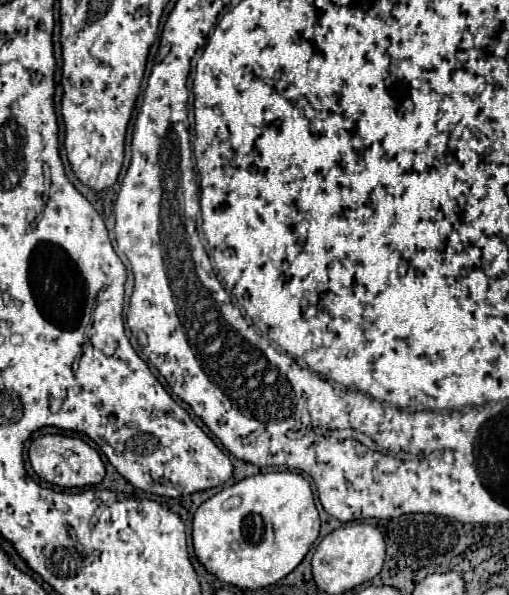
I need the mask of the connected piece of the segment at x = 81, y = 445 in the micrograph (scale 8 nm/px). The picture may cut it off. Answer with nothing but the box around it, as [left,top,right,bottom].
[29,434,105,488]

